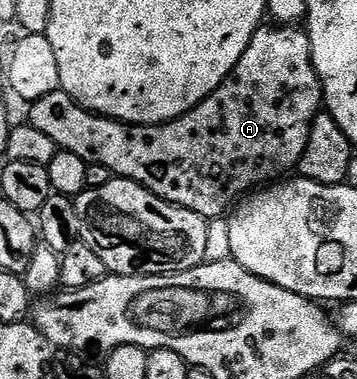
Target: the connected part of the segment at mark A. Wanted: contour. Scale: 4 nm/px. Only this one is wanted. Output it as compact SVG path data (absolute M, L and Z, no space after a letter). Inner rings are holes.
M262 26L251 38L247 50L243 50L243 58L231 70L231 74L220 84L203 103L197 104L189 112L184 112L178 120L168 120L166 124L155 124L152 126L138 126L136 124L122 124L120 120L110 120L108 116L99 116L81 107L74 102L66 92L60 90L47 94L43 98L32 101L33 108L27 116L28 123L32 124L35 130L51 138L51 142L57 144L62 152L70 152L79 158L83 158L86 164L102 164L114 177L123 180L134 180L137 184L143 185L151 190L159 198L163 198L169 204L177 204L180 208L191 210L195 214L205 217L211 221L224 217L234 207L235 202L240 201L246 194L284 177L286 174L298 167L301 163L301 155L307 146L309 131L313 120L319 115L323 108L323 97L321 94L321 82L317 79L317 72L313 69L313 59L309 53L309 38L304 31L300 32L297 26Z

